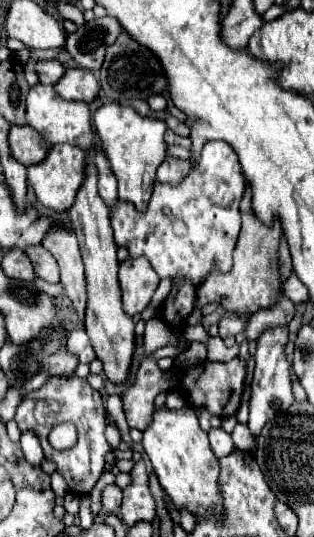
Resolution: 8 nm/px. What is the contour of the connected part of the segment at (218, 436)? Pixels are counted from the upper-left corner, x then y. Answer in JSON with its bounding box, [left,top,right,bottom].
[208,427,234,457]

